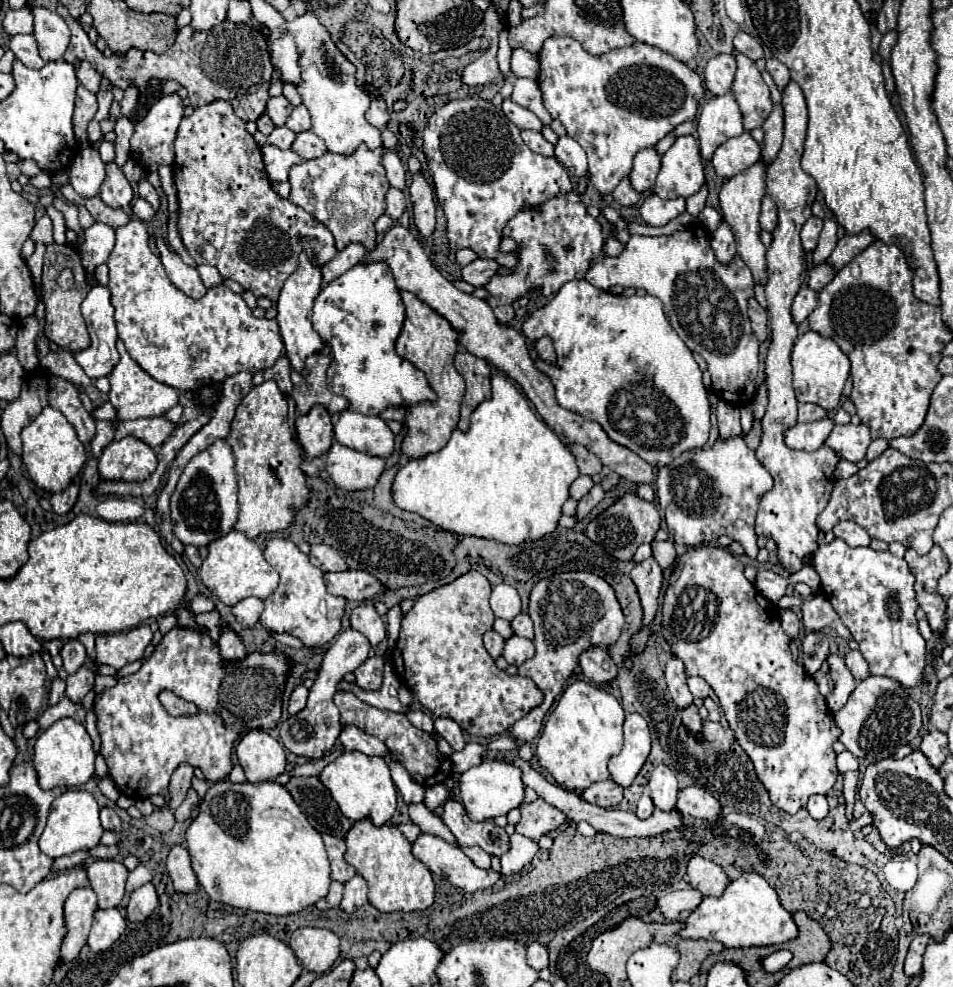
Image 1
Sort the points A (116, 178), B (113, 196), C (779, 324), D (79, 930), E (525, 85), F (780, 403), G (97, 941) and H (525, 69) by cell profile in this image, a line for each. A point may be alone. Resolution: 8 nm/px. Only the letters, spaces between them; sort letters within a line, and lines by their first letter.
A B
C F
D
E
G
H

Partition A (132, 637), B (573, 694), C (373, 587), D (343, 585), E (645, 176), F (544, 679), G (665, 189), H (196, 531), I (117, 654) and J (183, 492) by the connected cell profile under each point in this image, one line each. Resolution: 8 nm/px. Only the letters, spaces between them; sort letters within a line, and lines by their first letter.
A I
B
C D
E
F
G
H J

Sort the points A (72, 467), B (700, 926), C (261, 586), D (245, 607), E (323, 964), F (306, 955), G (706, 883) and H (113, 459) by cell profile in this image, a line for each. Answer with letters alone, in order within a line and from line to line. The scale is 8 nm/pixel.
A
B
C
D
E F
G
H

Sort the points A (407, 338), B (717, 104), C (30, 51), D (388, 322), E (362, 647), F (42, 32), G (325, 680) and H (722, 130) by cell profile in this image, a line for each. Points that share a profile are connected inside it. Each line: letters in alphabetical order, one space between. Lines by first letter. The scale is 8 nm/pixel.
A
B H
C
D
E G
F

